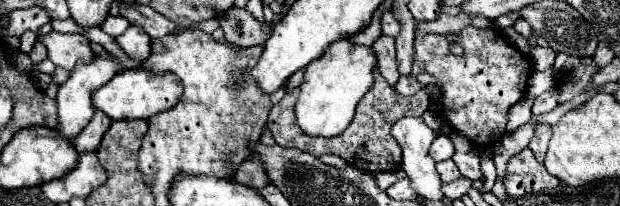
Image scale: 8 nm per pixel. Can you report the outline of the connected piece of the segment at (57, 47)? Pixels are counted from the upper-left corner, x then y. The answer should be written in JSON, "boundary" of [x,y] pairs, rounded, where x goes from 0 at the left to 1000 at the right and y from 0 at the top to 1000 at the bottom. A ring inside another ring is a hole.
{"boundary":[[[81,155],[74,175],[61,175],[61,204],[74,223],[77,282],[103,340],[116,340],[123,301],[145,301],[152,282],[145,204],[129,165]]]}

